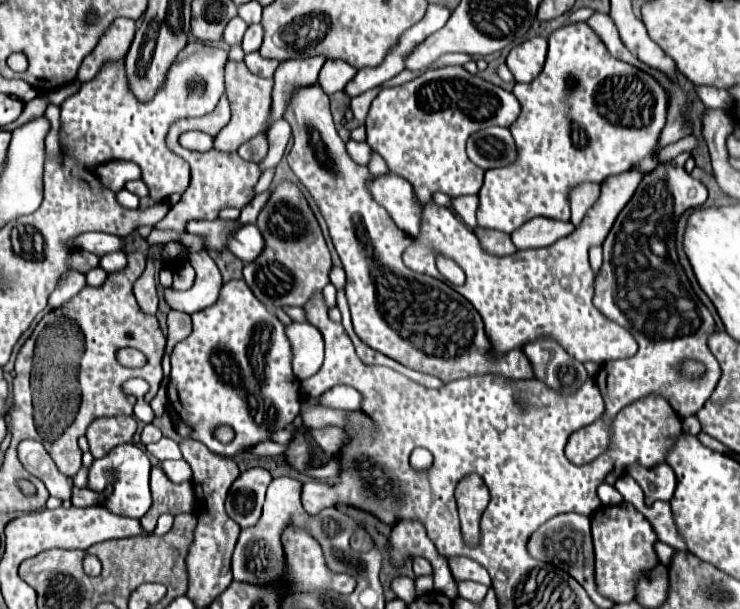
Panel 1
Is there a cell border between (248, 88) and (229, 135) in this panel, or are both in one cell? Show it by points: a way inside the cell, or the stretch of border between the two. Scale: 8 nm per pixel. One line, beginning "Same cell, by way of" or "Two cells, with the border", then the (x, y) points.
Same cell, by way of (241, 114)

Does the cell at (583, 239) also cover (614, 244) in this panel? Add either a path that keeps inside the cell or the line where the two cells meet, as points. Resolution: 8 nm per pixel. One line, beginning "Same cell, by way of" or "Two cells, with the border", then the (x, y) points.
Two cells, with the border (602, 246), (619, 213), (631, 201), (632, 196), (635, 195), (637, 187), (639, 187), (646, 174)

